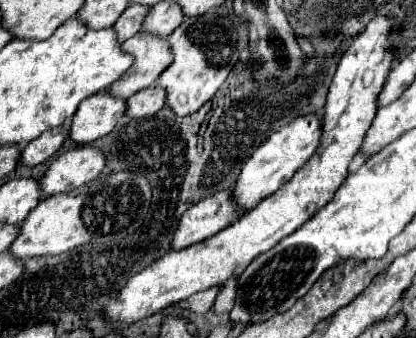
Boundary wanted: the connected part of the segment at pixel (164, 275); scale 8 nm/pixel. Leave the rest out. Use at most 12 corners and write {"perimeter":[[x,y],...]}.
{"perimeter":[[392,16],[342,54],[318,152],[228,228],[134,274],[138,322],[238,278],[348,176],[396,60]]}

